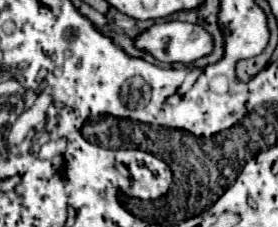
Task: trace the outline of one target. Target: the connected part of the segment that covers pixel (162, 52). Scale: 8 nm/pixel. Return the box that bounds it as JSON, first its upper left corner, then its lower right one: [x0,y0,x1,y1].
[133,22,213,64]

